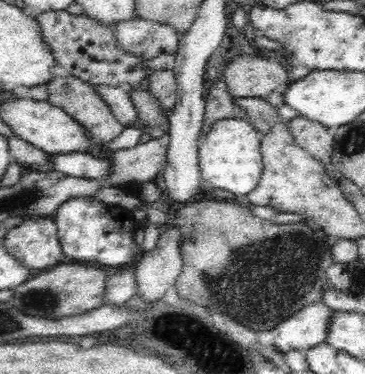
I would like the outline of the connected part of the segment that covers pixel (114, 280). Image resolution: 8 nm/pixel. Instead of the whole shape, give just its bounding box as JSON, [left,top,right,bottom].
[103,267,137,306]

